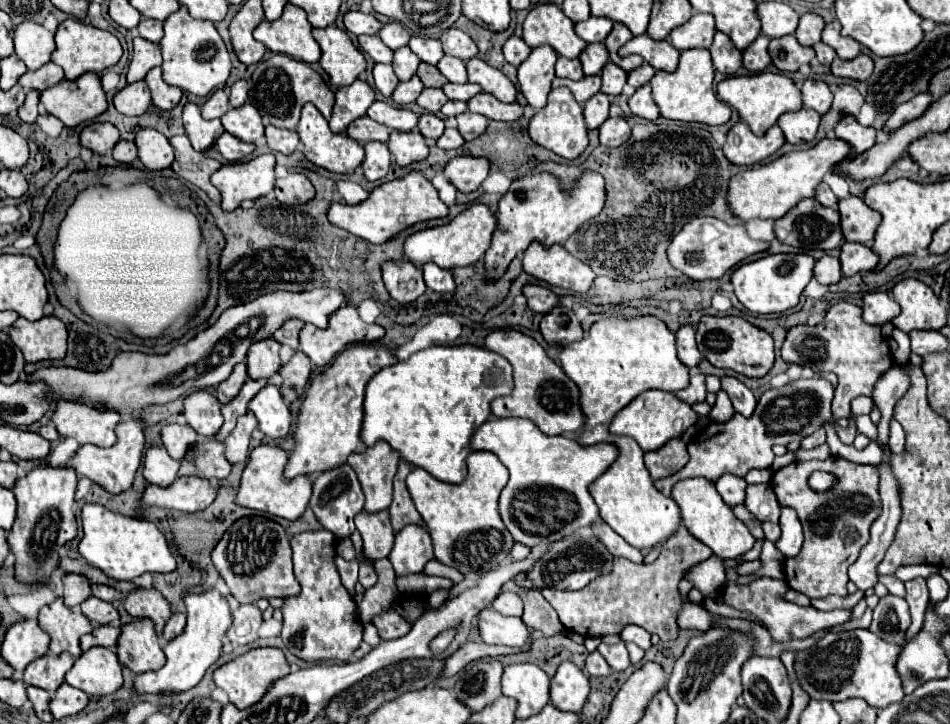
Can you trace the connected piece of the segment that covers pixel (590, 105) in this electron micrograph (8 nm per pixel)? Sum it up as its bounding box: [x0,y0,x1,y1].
[584,92,608,128]

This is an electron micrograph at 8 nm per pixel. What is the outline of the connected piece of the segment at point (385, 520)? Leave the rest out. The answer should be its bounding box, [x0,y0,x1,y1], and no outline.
[356,510,394,560]

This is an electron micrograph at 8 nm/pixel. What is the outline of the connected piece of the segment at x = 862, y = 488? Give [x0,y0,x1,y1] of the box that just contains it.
[770,458,880,598]

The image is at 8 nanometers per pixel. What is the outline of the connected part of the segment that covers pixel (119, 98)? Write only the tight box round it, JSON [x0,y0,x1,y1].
[114,80,150,116]

